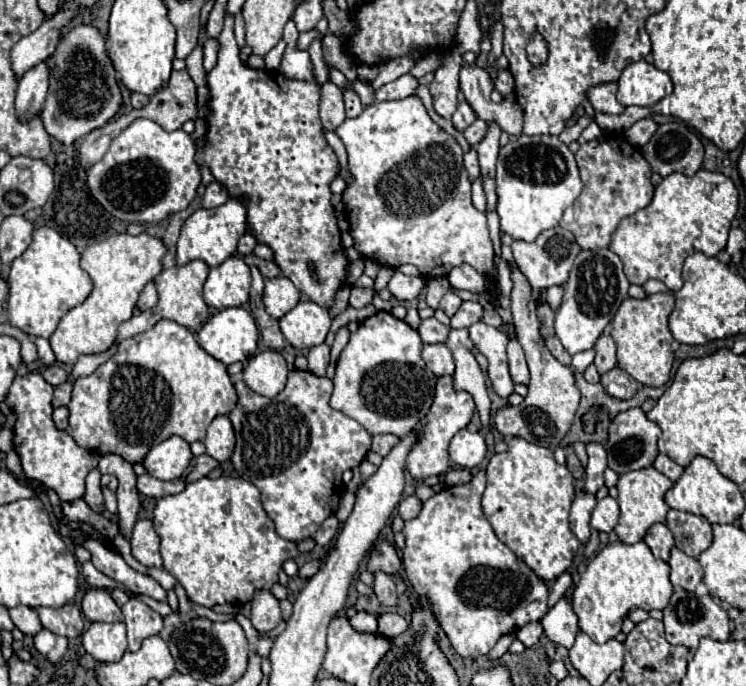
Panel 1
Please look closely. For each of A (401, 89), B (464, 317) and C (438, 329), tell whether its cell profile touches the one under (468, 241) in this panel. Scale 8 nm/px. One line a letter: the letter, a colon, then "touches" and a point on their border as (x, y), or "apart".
A: touches (394, 99)
B: apart
C: apart

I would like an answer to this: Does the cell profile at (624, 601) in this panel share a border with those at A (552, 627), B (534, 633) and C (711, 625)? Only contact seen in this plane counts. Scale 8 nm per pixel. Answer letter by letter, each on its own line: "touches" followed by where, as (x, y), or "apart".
A: touches (576, 615)
B: apart
C: touches (669, 600)

